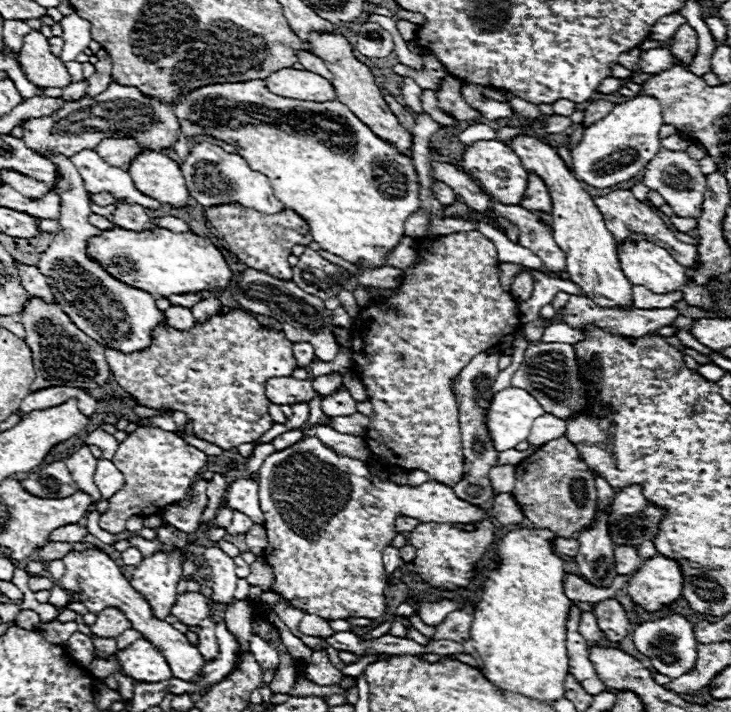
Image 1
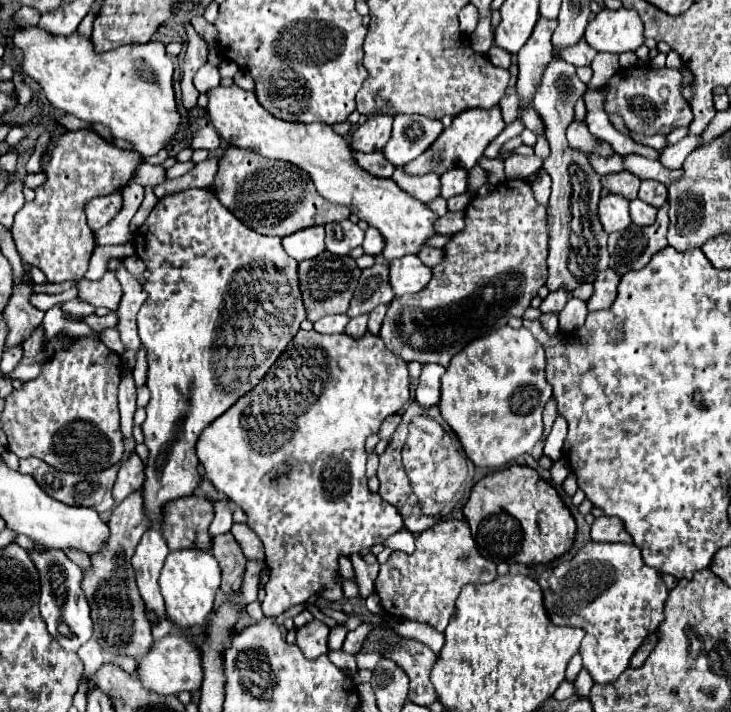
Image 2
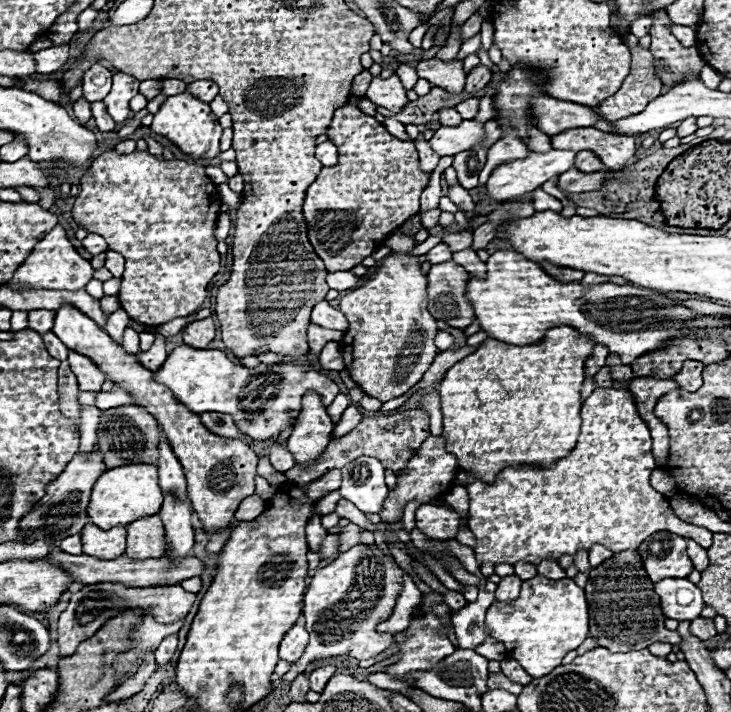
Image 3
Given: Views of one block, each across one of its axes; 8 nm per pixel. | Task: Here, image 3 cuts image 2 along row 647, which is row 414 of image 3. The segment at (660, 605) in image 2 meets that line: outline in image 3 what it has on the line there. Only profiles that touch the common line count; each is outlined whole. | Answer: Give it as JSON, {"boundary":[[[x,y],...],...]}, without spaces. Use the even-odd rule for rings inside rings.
{"boundary":[[[596,388],[582,404],[582,434],[578,444],[568,456],[556,460],[548,468],[520,464],[514,468],[504,468],[498,472],[494,484],[482,480],[470,482],[470,516],[468,528],[476,536],[476,562],[492,564],[516,564],[528,562],[538,566],[542,560],[560,560],[564,554],[576,556],[578,550],[590,550],[594,544],[602,544],[612,552],[624,552],[642,544],[650,534],[668,530],[672,534],[694,538],[700,546],[708,548],[712,542],[712,532],[682,522],[668,502],[668,498],[650,486],[650,474],[656,470],[652,456],[652,438],[648,424],[640,418],[636,410],[634,396],[628,388]]]}

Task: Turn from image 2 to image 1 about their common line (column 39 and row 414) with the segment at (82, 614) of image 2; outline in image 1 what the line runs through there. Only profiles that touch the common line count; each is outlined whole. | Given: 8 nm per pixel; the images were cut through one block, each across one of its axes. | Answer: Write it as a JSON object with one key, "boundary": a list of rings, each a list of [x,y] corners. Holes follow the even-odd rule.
{"boundary":[[[532,342],[532,346],[528,346],[524,352],[522,364],[514,372],[510,386],[512,388],[526,388],[526,392],[530,392],[530,396],[534,396],[542,404],[544,412],[548,412],[556,418],[562,418],[562,420],[580,412],[586,404],[584,382],[580,380],[576,354],[570,344]]]}

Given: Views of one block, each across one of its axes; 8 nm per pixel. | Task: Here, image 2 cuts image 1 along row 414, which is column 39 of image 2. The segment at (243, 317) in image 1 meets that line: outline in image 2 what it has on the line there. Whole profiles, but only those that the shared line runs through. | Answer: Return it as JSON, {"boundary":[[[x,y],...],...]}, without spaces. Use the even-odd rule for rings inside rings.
{"boundary":[[[78,130],[78,132],[66,132],[50,146],[50,162],[44,170],[48,180],[36,188],[36,198],[32,202],[26,202],[14,220],[14,242],[18,248],[18,254],[22,260],[26,260],[30,266],[40,268],[50,282],[64,282],[70,278],[84,278],[84,272],[88,270],[88,260],[92,256],[92,250],[96,246],[94,232],[86,226],[86,214],[84,206],[88,200],[96,196],[106,196],[114,190],[120,190],[128,184],[134,170],[142,164],[142,156],[138,152],[120,150],[114,148],[112,142],[104,140],[92,130]]]}

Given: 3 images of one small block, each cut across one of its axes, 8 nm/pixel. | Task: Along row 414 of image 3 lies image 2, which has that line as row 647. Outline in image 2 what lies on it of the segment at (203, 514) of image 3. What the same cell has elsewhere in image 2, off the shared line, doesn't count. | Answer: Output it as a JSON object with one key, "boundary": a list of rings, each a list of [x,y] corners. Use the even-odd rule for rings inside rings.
{"boundary":[[[170,634],[162,640],[156,640],[150,654],[146,654],[140,660],[138,676],[144,684],[144,688],[158,692],[158,694],[180,694],[180,692],[198,692],[198,686],[202,686],[202,658],[198,652],[198,646],[190,642],[188,638]]]}

